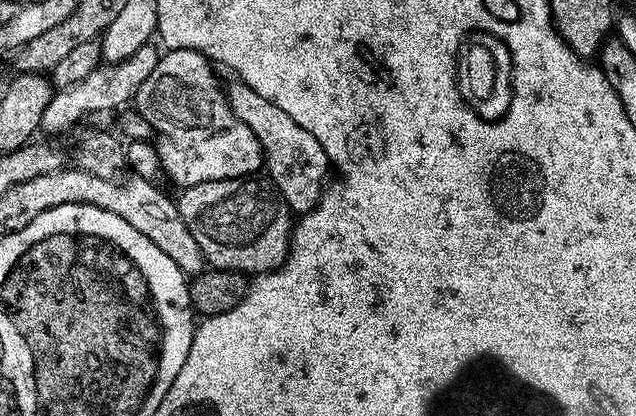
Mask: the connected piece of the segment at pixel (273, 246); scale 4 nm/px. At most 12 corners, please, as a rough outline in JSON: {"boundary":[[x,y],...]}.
{"boundary":[[264,178],[198,182],[182,222],[211,267],[282,267],[293,213]]}

